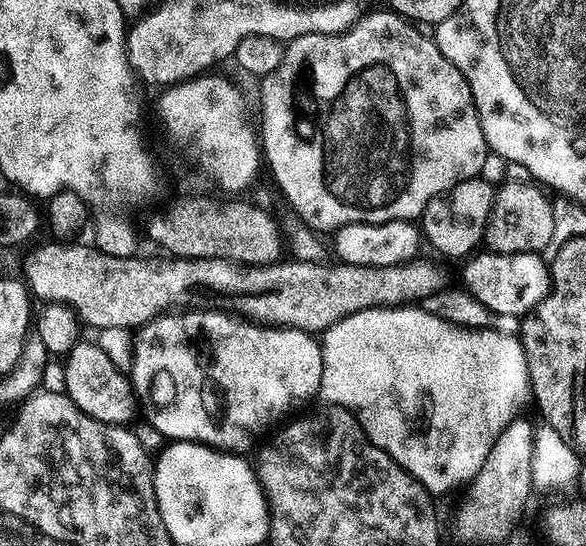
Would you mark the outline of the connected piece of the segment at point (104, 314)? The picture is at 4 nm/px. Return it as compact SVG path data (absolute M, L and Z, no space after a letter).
M53 243L54 245L42 245L39 249L31 251L26 259L26 277L25 282L35 298L40 297L40 301L49 303L64 303L71 305L78 313L79 318L87 326L90 325L94 331L111 329L112 327L120 327L131 331L137 330L143 325L149 325L158 317L169 314L171 311L221 311L229 315L233 315L239 319L245 319L256 325L269 325L280 329L299 329L311 335L321 335L326 330L332 328L336 323L340 323L340 319L344 319L348 315L356 315L356 311L364 311L365 309L384 309L387 307L406 307L411 303L425 302L426 297L433 293L439 292L447 284L446 277L442 274L442 269L434 261L422 261L423 259L415 259L413 261L405 261L399 265L392 267L360 267L359 265L343 265L341 263L323 263L321 261L296 261L293 259L279 259L273 265L241 265L235 261L228 259L200 259L199 257L170 257L167 259L162 257L141 257L135 255L132 257L121 257L120 255L108 255L102 249L90 245L74 245L78 243Z

